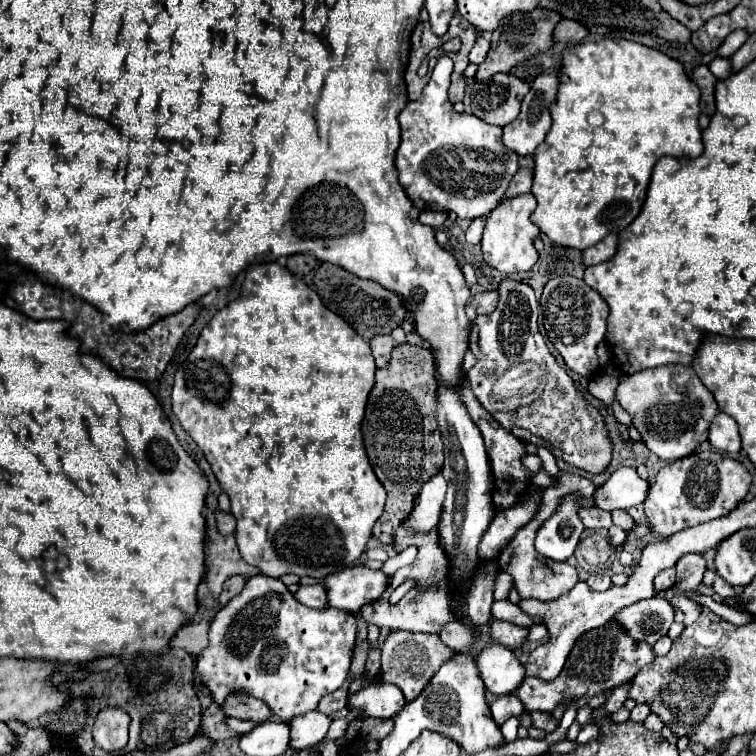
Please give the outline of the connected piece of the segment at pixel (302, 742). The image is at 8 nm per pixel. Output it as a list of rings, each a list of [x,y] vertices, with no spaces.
[[[318,710],[292,720],[290,722],[290,726],[292,726],[292,748],[304,750],[304,748],[316,746],[328,734],[330,724],[332,724],[332,718],[318,712]]]

